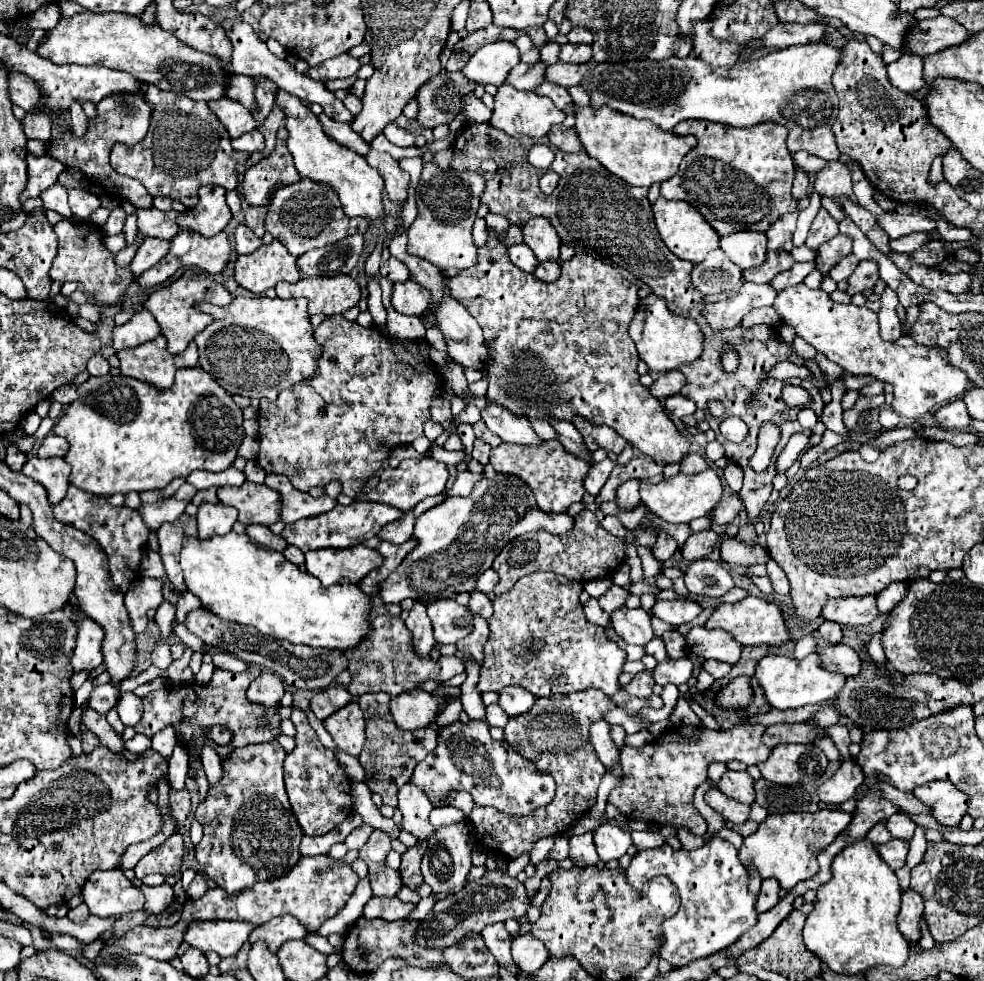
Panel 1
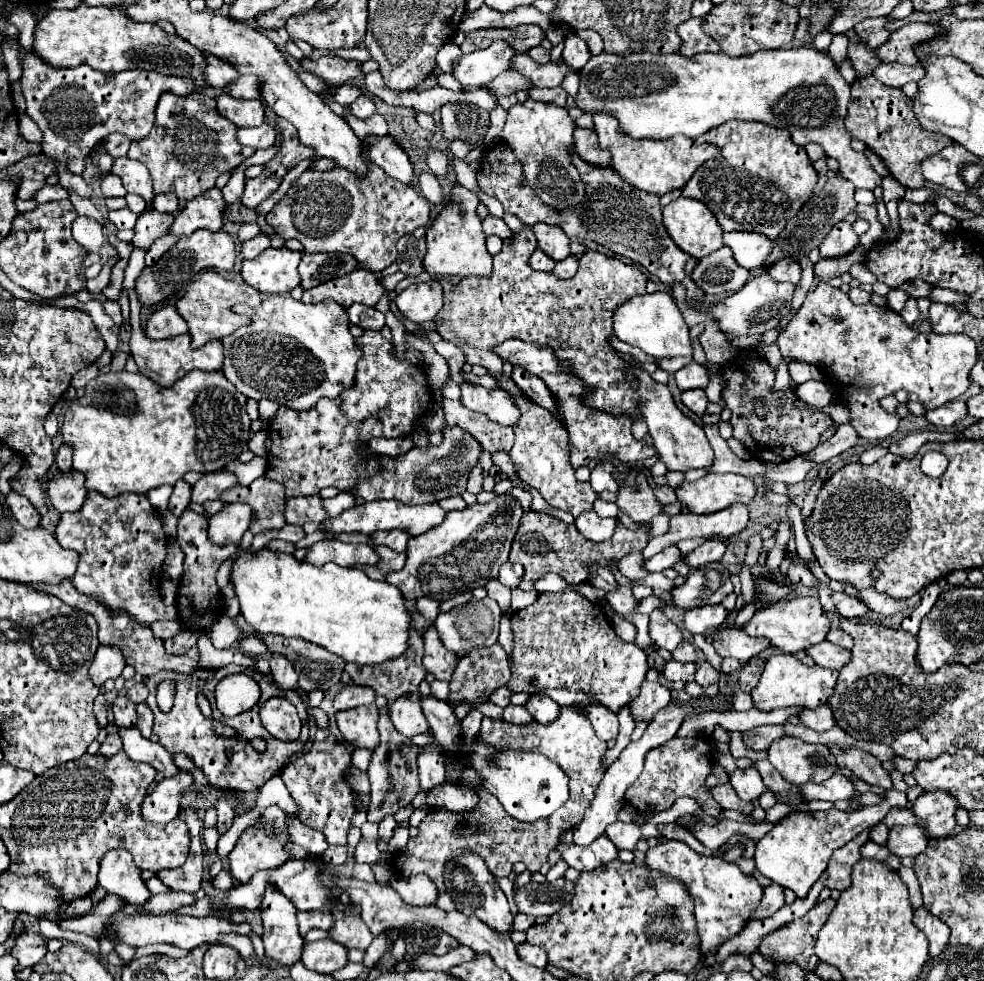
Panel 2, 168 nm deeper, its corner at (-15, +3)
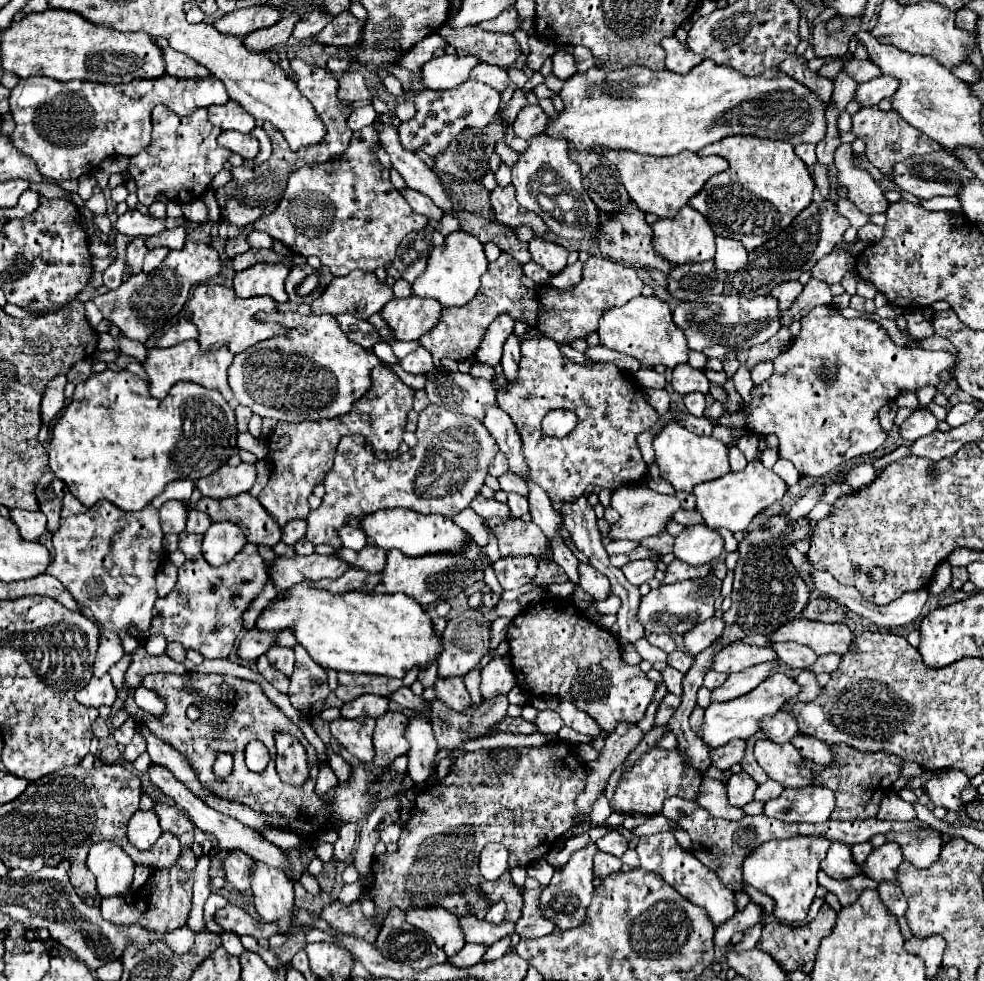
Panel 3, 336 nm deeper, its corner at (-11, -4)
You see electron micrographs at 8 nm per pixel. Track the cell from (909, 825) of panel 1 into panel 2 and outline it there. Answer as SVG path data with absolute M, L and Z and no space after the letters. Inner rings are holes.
M907 825L893 827L885 845L897 857L915 857L919 855L919 851L923 851L923 847L927 847L927 839L923 839L919 825Z

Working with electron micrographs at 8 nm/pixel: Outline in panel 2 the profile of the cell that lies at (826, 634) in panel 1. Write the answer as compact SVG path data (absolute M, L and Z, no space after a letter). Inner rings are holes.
M831 629L827 635L827 641L843 647L843 649L851 649L853 647L853 639L843 631L843 629Z

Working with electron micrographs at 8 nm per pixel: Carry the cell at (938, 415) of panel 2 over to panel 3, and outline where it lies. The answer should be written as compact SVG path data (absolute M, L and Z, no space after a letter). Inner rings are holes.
M919 408L911 414L911 418L905 424L899 426L899 430L907 442L915 442L917 438L927 436L933 430L937 430L937 424L939 424L939 420L933 416L933 412L929 408Z

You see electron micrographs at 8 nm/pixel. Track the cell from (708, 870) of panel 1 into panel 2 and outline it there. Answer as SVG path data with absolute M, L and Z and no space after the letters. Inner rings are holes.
M665 841L651 847L645 855L645 865L679 879L687 887L695 901L695 919L703 953L713 951L731 935L737 935L747 925L749 915L755 911L763 895L763 887L757 883L757 879L743 875L735 863L699 855L681 841Z

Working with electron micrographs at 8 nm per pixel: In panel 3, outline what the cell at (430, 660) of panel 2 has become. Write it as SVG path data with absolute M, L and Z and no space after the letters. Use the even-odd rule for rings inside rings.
M437 678L433 688L437 692L437 698L457 712L463 712L471 704L463 678Z

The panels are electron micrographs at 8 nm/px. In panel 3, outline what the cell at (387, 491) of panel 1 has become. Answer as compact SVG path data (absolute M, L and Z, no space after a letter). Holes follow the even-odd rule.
M429 404L419 414L417 426L419 444L405 454L391 460L377 458L371 450L365 450L363 436L343 436L335 466L325 478L325 498L317 510L307 516L307 540L311 544L329 544L341 548L337 530L345 524L347 516L365 516L381 508L409 508L421 514L455 516L479 494L487 468L497 454L497 444L487 428L475 418L443 410L443 406Z

